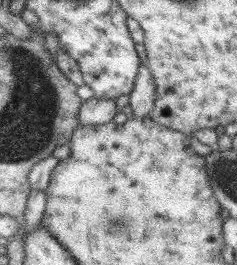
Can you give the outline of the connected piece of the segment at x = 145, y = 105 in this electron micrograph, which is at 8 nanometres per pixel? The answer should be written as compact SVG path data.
M141 65L134 90L129 95L129 104L133 109L133 117L145 118L155 107L158 96L158 85L151 71L146 65Z

